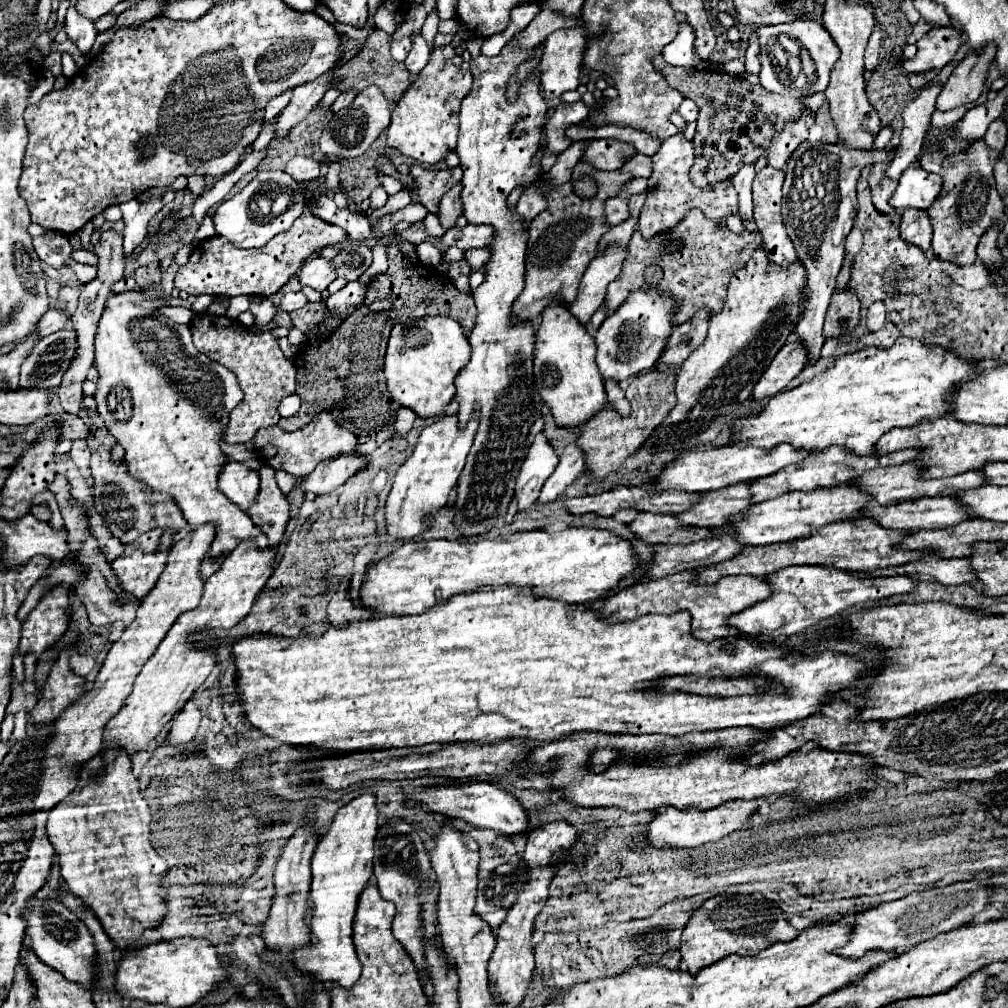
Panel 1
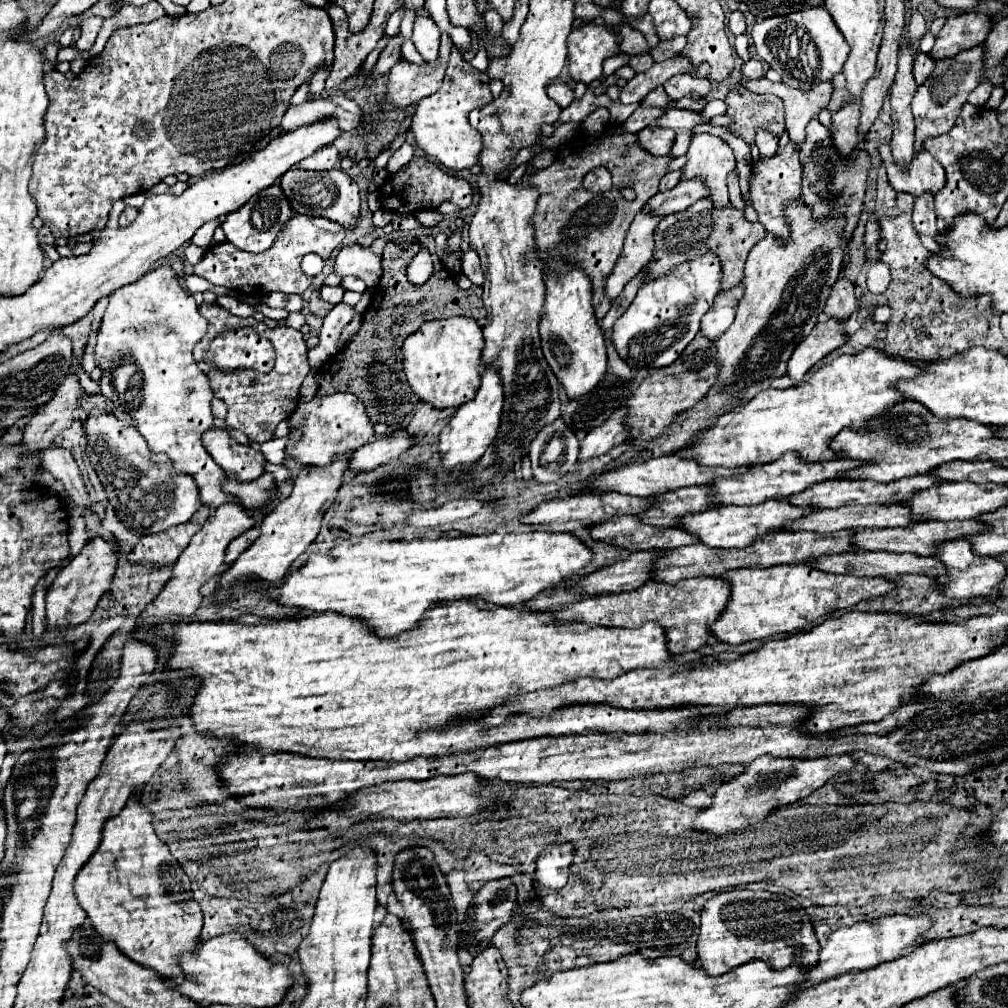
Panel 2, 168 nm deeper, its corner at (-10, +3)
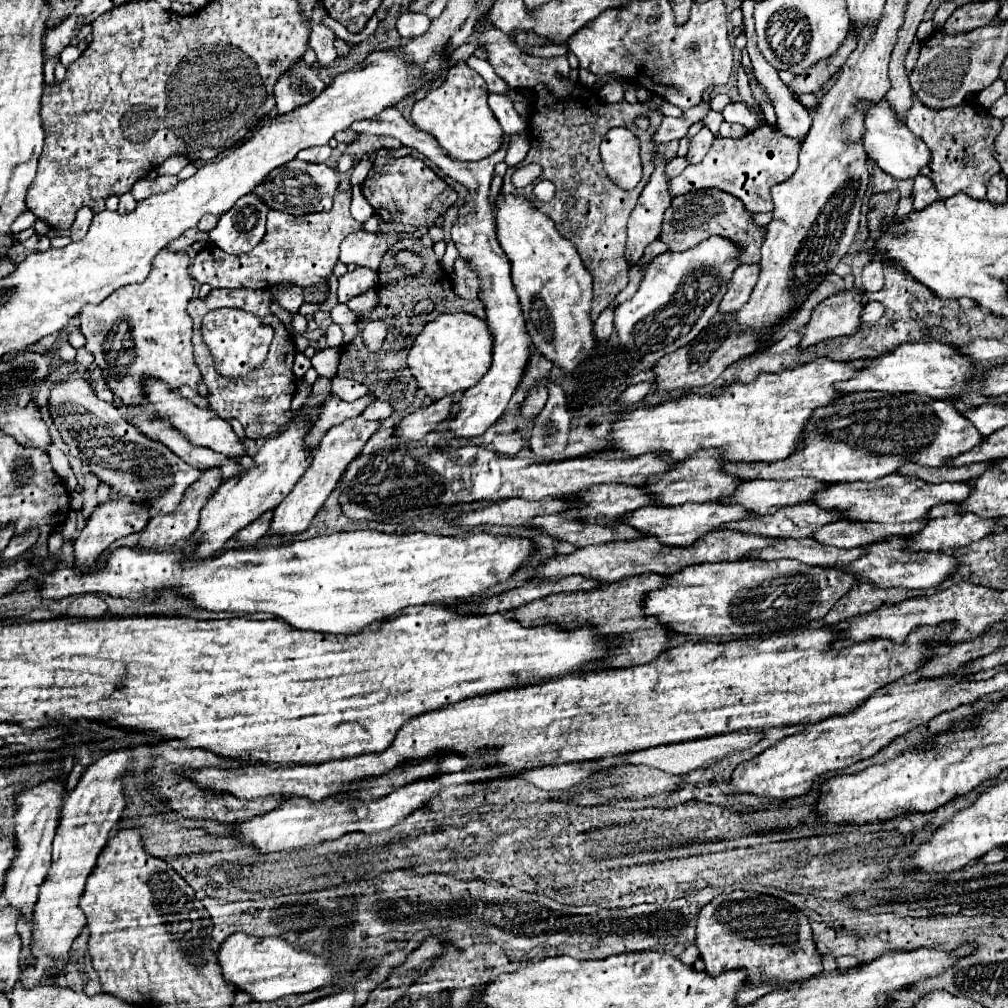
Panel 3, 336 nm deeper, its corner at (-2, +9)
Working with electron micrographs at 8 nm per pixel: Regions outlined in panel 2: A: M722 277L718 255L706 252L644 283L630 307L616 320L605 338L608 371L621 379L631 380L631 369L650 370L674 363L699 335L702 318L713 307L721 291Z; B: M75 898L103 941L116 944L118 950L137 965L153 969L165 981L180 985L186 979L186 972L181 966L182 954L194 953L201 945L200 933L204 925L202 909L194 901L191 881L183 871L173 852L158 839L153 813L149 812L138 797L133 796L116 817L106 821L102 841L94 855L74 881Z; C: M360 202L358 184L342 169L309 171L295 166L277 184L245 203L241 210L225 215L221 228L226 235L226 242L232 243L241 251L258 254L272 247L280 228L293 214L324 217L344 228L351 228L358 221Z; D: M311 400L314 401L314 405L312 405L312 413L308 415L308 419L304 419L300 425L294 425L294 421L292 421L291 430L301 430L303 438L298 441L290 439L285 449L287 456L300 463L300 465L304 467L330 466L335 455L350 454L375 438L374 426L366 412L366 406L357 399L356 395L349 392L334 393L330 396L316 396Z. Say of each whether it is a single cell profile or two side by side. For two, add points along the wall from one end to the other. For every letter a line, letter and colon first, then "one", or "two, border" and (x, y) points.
A: two, border (609, 335), (616, 353), (631, 368)
B: one
C: two, border (278, 183), (285, 198), (293, 213)
D: one

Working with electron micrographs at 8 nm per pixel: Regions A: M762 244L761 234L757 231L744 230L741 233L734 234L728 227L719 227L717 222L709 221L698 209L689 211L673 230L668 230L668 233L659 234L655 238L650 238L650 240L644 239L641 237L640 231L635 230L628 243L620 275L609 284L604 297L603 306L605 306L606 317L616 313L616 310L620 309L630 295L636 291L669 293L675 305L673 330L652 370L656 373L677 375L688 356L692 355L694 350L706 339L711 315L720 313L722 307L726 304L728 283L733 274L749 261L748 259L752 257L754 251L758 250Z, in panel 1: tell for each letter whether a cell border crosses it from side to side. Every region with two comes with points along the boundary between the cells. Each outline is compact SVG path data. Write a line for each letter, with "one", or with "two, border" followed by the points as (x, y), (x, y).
A: two, border (711, 314), (706, 308), (699, 309), (686, 321), (678, 323), (673, 327)

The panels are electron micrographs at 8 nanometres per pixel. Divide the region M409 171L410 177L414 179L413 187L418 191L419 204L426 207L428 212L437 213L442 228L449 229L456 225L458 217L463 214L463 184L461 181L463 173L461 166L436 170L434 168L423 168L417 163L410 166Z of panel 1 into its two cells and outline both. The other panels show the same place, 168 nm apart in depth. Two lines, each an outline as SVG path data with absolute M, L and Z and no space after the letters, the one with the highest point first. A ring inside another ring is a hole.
M417 163L410 166L409 171L410 177L414 179L413 187L418 191L419 204L431 213L437 213L443 194L460 182L463 176L460 165L436 170L423 168Z
M462 181L452 186L440 199L437 217L442 228L449 229L456 225L458 217L463 214Z

